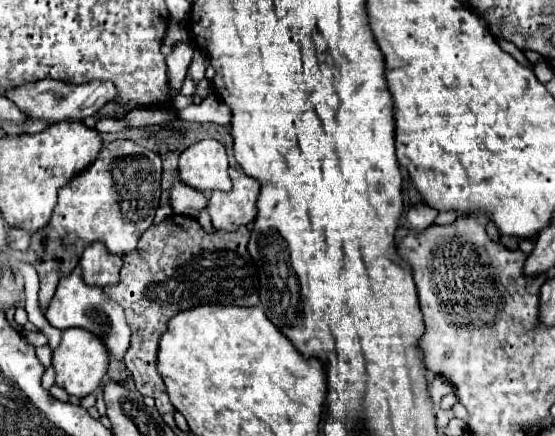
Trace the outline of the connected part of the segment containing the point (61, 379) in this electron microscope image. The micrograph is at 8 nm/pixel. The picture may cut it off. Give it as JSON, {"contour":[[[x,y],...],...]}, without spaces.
{"contour":[[[66,329],[62,331],[62,343],[52,355],[52,367],[56,369],[56,385],[66,389],[70,397],[86,397],[98,389],[102,383],[106,369],[108,369],[108,349],[98,339],[98,335],[86,331],[86,329]]]}

